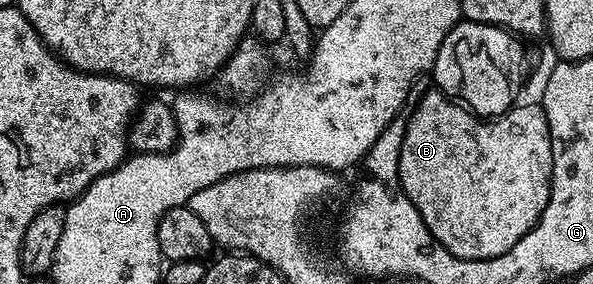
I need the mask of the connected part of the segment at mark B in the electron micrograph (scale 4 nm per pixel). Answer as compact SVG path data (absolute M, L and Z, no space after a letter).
M433 91L426 93L418 101L418 106L406 117L406 130L400 147L400 159L398 160L398 184L408 195L408 199L416 207L418 215L424 219L428 231L450 253L458 258L466 260L483 261L488 258L496 258L505 251L511 250L528 231L532 231L542 218L544 207L550 198L550 178L554 176L554 156L552 155L552 143L550 142L550 122L546 119L546 113L537 104L515 104L508 112L493 119L475 117L468 109L462 108L457 101L450 100L445 93Z

